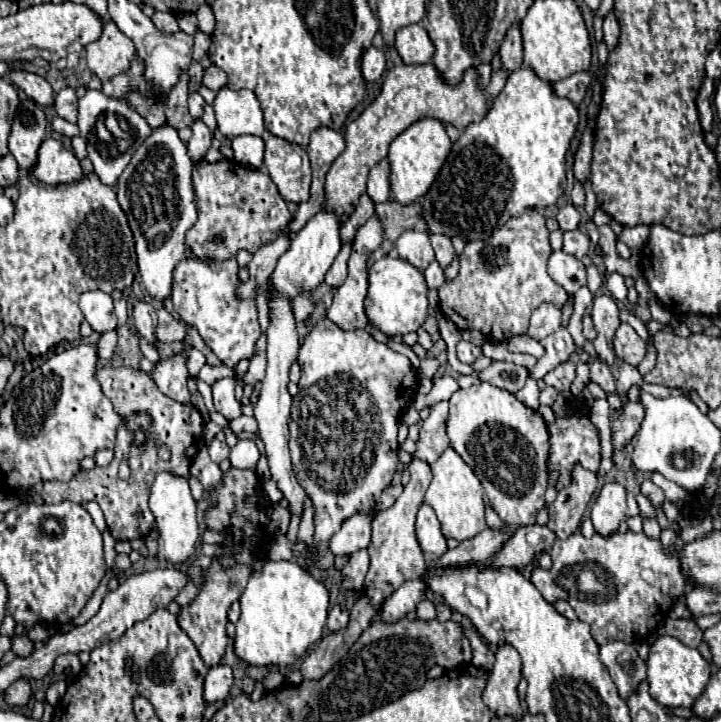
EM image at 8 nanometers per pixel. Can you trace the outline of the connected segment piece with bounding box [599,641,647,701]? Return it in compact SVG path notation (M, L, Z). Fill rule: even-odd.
M611 641L607 645L601 645L599 649L601 661L609 669L619 695L629 701L629 695L637 693L637 687L645 681L645 661L637 655L637 649L629 651L629 645L625 645L623 641Z

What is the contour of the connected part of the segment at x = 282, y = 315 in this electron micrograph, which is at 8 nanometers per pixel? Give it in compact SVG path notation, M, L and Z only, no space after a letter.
M277 297L275 301L271 301L271 323L267 329L267 375L261 381L261 395L259 401L255 405L255 417L263 419L285 419L289 417L289 409L291 409L291 395L287 391L287 383L289 383L289 367L291 363L297 359L297 351L299 351L299 335L295 329L295 319L293 319L293 311L291 305L285 297Z

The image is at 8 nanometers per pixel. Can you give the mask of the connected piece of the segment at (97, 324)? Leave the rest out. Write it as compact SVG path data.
M103 291L83 293L79 299L79 309L83 311L83 317L89 321L93 331L97 331L97 333L113 331L117 327L111 295L103 293Z

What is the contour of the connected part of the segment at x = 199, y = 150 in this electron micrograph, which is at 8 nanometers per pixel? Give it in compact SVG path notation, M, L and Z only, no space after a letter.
M195 119L195 123L193 123L193 137L187 143L189 157L193 161L203 159L205 153L207 153L207 149L211 147L211 139L213 139L213 133L209 131L209 127L201 119Z

